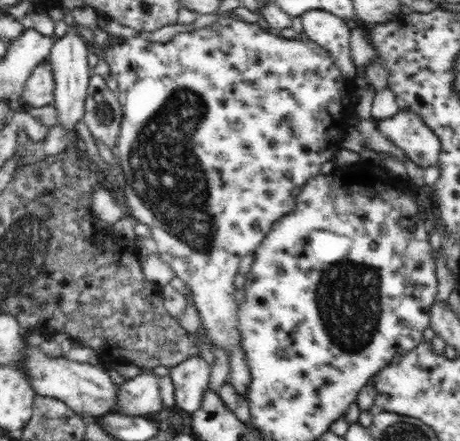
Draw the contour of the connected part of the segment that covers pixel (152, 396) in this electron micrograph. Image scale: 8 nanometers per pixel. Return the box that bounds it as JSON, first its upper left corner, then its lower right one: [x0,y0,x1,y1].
[113,368,165,416]

